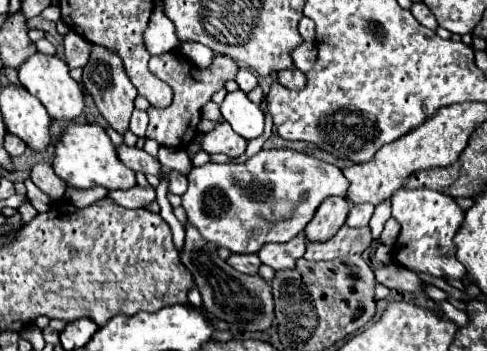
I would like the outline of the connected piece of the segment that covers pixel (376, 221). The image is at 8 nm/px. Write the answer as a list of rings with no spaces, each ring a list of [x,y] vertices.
[[[385,200],[385,202],[381,202],[381,204],[375,208],[375,214],[373,214],[371,222],[369,222],[369,228],[371,228],[375,240],[377,240],[379,234],[383,232],[383,226],[385,226],[385,222],[387,222],[389,218],[391,218],[391,202]]]

